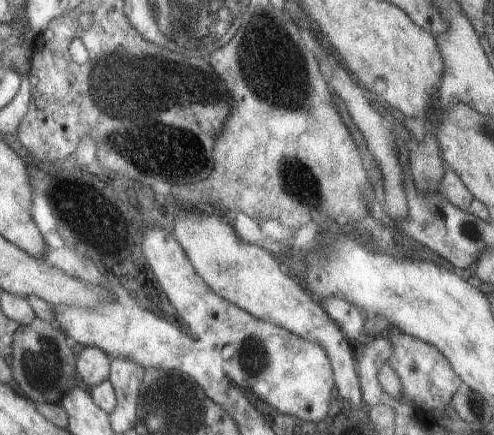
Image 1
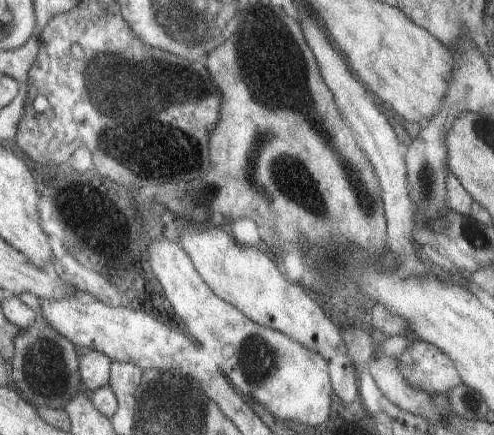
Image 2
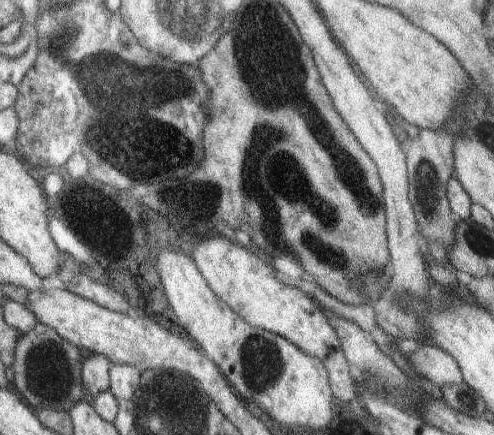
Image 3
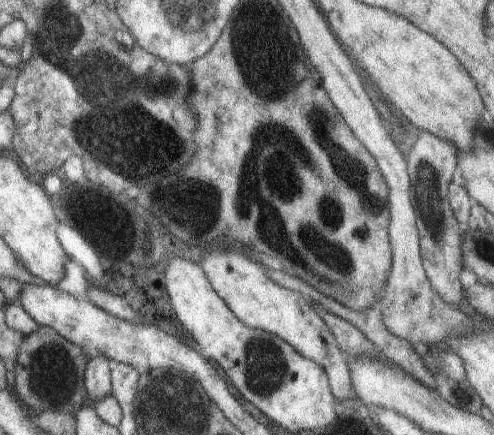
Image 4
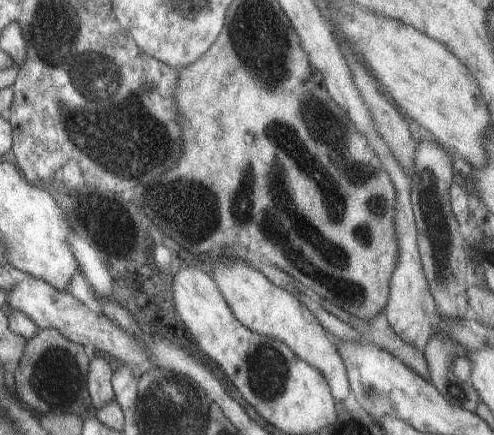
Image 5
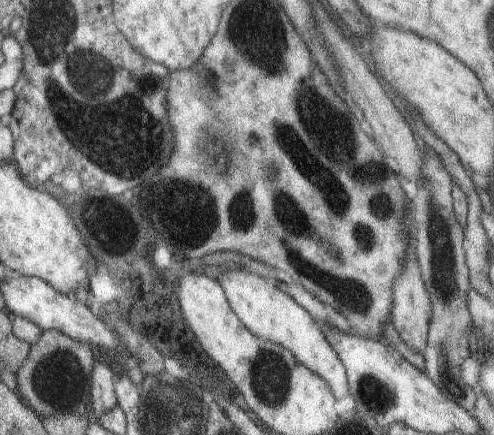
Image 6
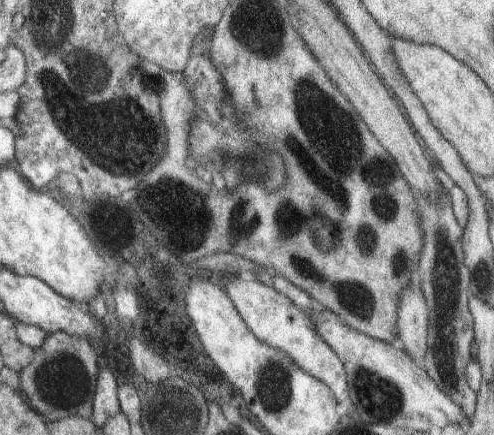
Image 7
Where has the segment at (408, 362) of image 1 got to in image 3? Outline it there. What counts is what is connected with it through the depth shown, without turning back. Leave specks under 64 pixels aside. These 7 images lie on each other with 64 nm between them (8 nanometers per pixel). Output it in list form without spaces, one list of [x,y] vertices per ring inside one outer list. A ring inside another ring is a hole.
[[[427,342],[419,352],[415,352],[415,354],[409,352],[407,356],[411,358],[417,372],[427,376],[437,386],[463,384],[463,372],[459,368],[455,356],[451,356],[449,352],[443,352],[443,348],[439,348],[437,344]]]

